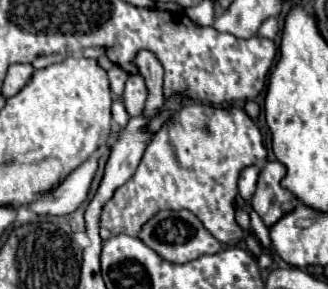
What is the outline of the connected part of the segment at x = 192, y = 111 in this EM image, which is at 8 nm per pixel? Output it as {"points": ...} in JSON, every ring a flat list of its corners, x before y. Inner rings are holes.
{"points":[[186,103,164,127,150,139,146,153,130,181,116,189,110,203,102,209,100,225,110,229,112,235,130,235,136,237,140,227,154,217,162,209,180,211,186,209,194,213,202,225,224,245,238,245,244,237,244,231,238,227,234,219,234,197,238,193,238,175,248,165,262,165,266,161,266,147,262,141,262,133,256,122,248,117,248,113,238,107,212,107,200,103]]}

